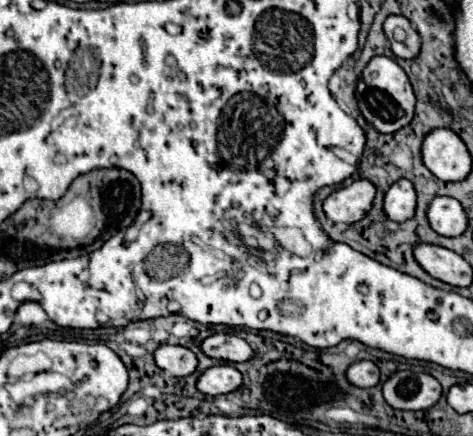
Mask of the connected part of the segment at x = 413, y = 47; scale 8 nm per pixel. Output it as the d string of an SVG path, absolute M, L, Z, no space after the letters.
M388 16L384 22L384 34L398 58L412 60L420 54L420 34L404 16Z

